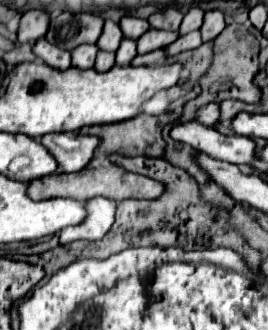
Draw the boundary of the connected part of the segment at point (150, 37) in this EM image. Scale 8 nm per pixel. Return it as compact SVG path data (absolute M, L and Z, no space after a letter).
M150 28L144 36L138 38L138 54L148 54L154 50L168 48L178 38L178 32L164 32Z

